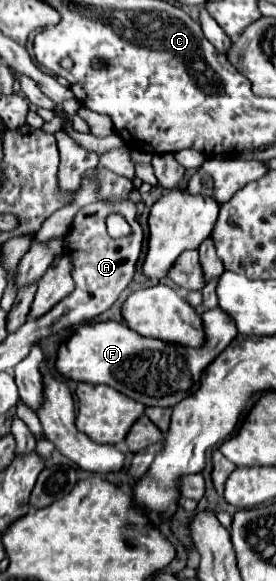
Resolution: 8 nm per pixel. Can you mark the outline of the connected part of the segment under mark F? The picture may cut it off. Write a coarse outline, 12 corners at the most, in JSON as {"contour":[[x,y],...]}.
{"contour":[[220,308],[186,348],[114,320],[62,338],[66,380],[176,406],[238,334]]}

